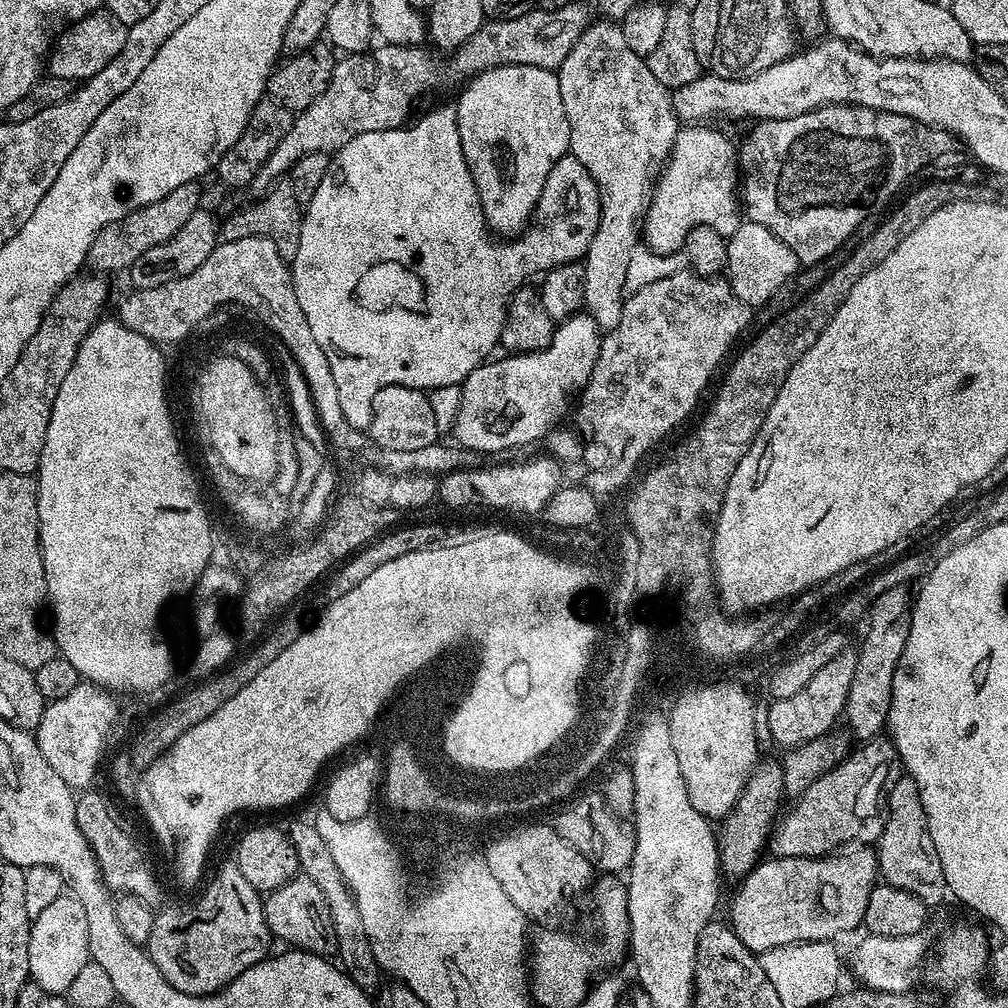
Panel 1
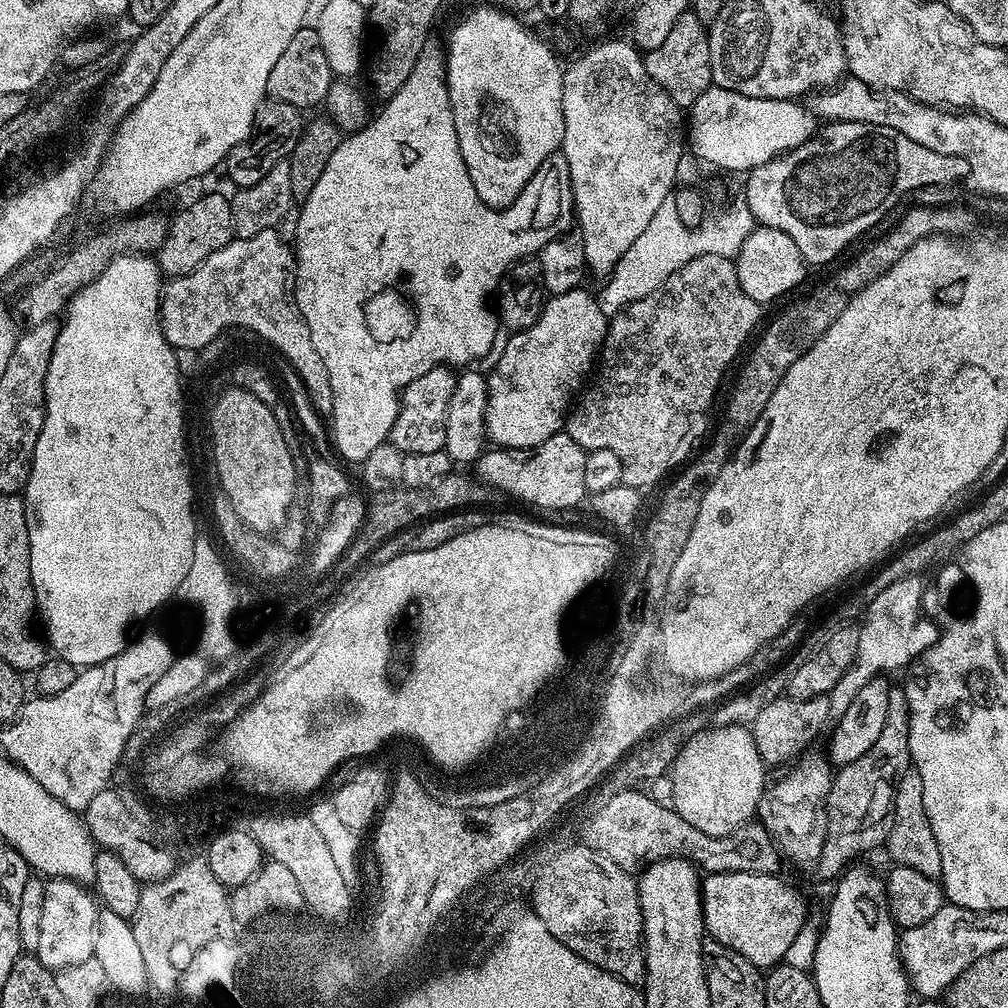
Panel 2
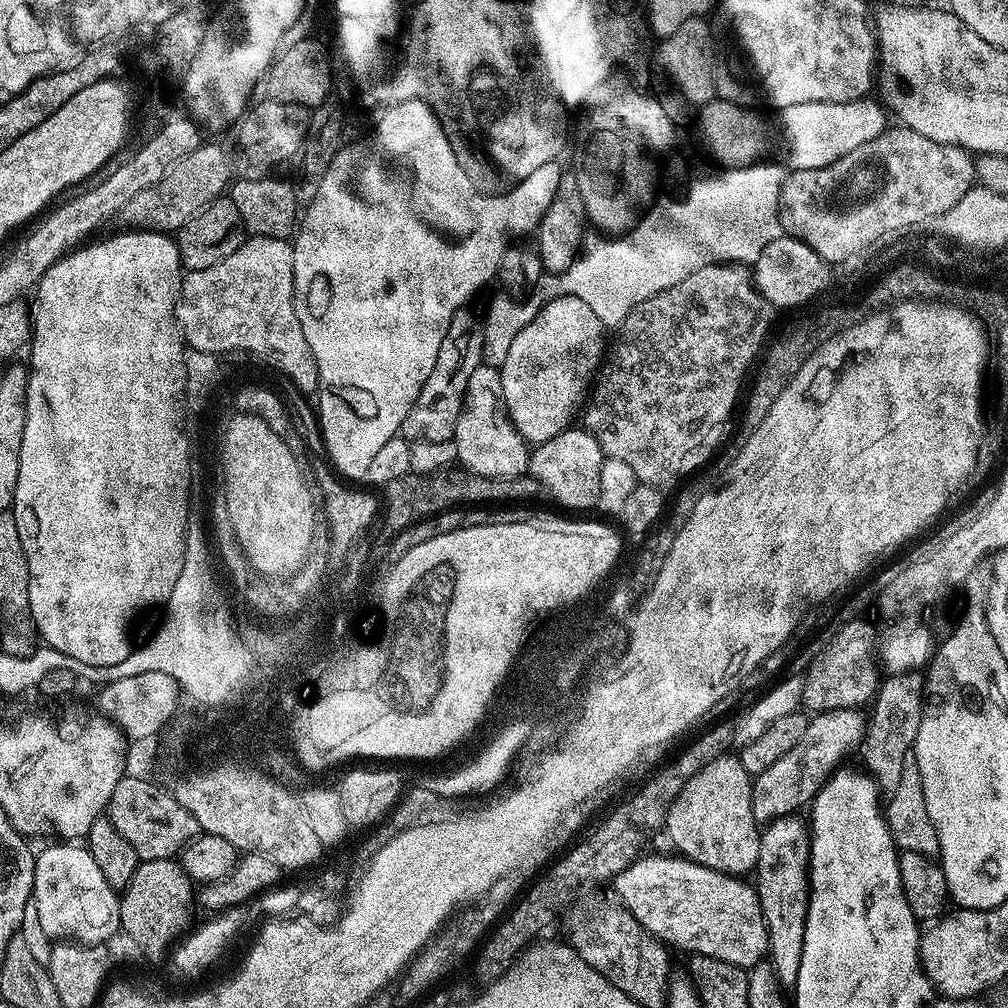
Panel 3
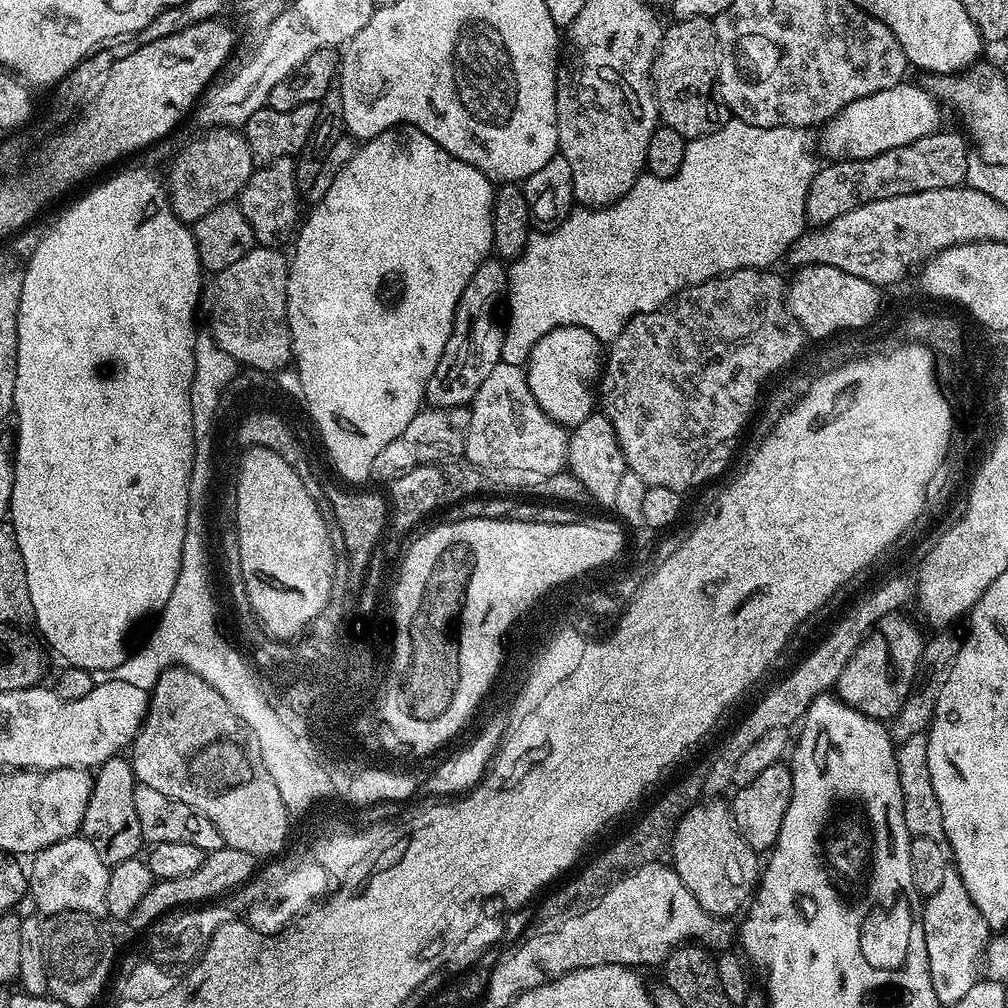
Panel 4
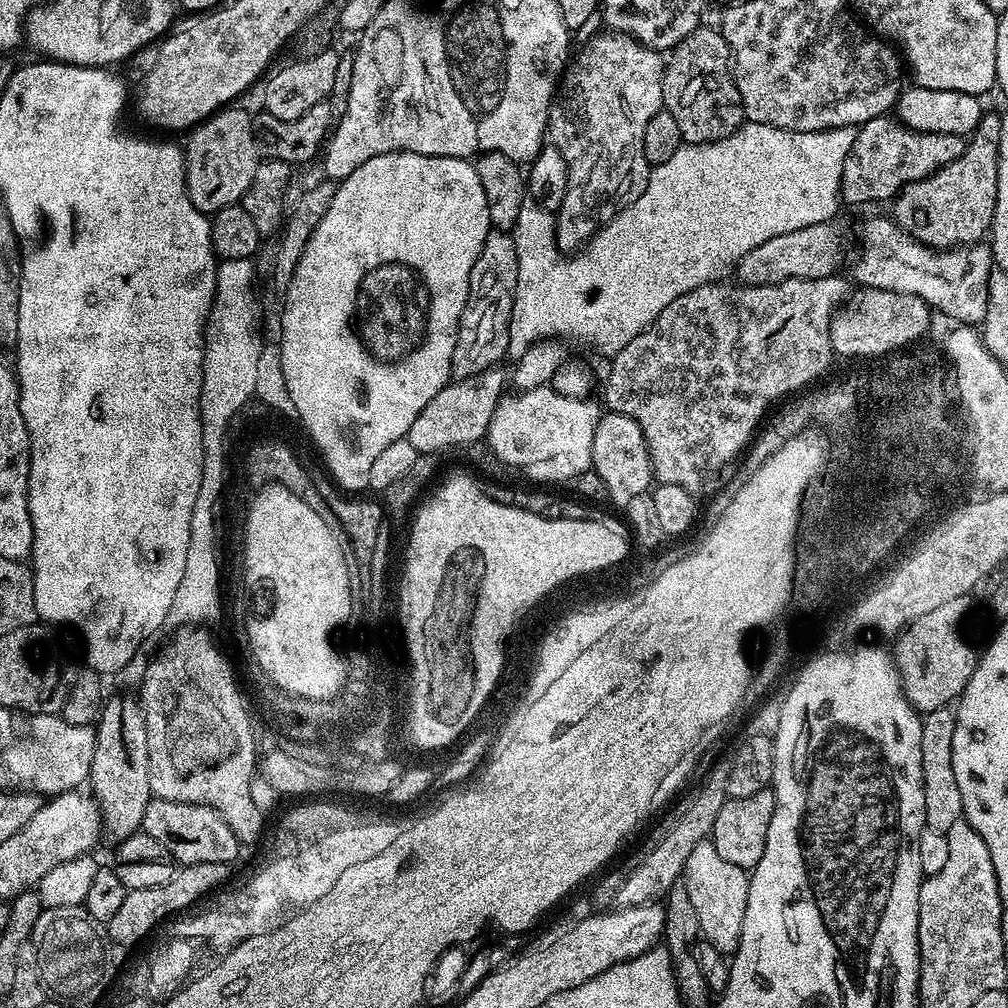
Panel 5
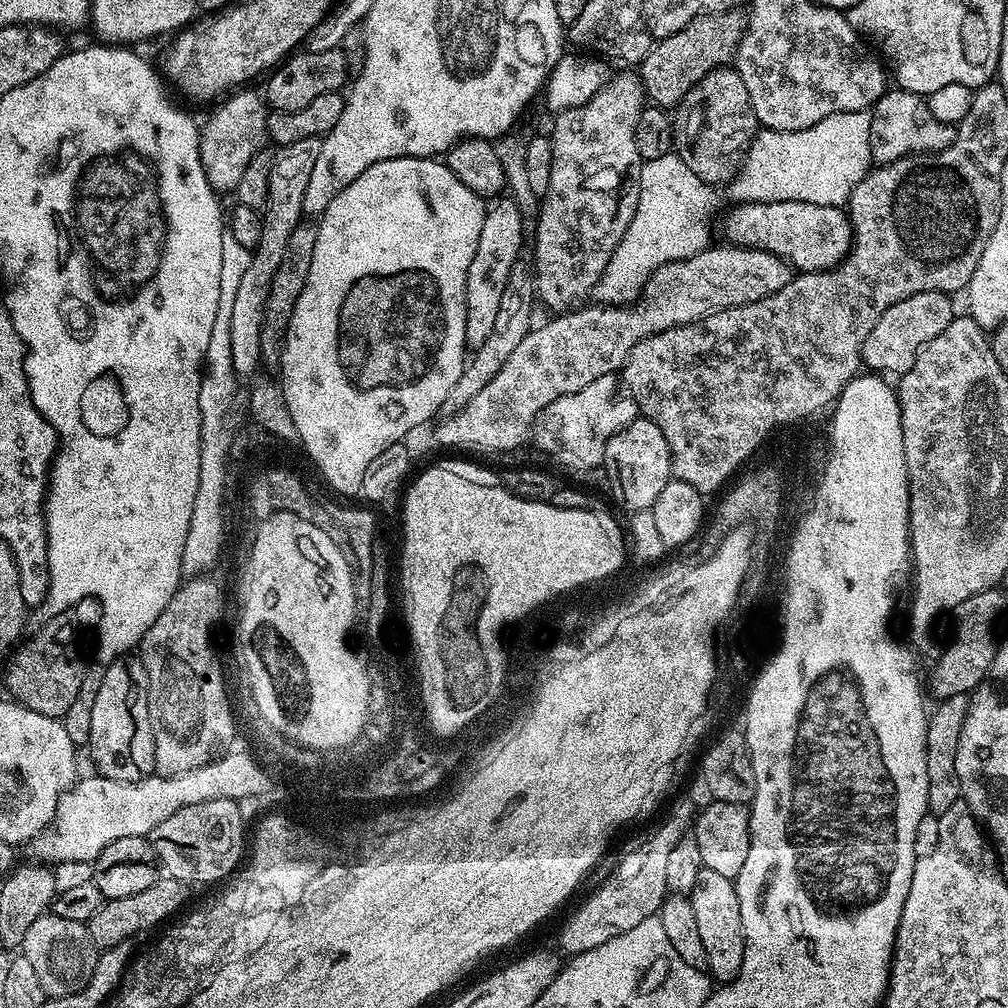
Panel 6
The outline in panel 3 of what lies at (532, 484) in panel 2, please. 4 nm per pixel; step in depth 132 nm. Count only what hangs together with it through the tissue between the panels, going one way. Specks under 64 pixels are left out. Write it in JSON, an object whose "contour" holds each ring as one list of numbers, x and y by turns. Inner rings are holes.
{"contour":[[569,426,562,434,531,449,528,472,539,480,540,487,545,493,549,492,561,504,559,505,561,509,595,509,599,498,599,479,605,459,602,446,592,432,583,426]]}

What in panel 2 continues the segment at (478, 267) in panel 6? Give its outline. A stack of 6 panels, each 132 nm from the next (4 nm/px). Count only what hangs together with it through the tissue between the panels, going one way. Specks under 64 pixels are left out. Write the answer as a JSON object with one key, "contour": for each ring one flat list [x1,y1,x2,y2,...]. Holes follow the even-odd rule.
{"contour":[[441,366,414,378,400,392,400,409,392,418,388,440,405,456,410,454,434,454,444,451,446,442,446,410,450,394,454,394,457,373,451,367]]}

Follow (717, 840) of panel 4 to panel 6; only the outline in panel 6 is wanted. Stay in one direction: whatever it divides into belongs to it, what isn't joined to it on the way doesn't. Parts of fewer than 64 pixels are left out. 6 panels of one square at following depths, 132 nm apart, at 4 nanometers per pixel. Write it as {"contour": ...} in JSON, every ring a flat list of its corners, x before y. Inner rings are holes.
{"contour":[[704,868,698,874,698,882,691,890,690,899,698,922,699,937,705,950,707,971,713,981,730,984,742,970,744,957,744,931,742,914,738,910,736,886,730,878,714,874,714,870]]}

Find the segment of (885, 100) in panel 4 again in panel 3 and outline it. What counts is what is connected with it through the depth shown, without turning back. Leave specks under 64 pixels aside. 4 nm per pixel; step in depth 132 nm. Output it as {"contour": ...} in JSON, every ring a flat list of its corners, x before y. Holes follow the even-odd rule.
{"contour":[[876,98,851,100,845,104,802,102,783,109,779,116,780,140,784,143,787,167,792,170,814,170,838,162,838,158,850,154,850,150,858,150,858,146,866,146,866,142,878,138,890,120,883,103]]}

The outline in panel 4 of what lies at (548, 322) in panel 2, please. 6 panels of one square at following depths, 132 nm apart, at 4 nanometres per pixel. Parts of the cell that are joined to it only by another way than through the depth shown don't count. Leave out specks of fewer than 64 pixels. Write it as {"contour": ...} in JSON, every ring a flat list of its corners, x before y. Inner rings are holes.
{"contour":[[558,326,538,338,528,355,526,371,534,402,542,406,553,422,571,430,592,415,597,407,598,377,602,372,602,341,582,326]]}

